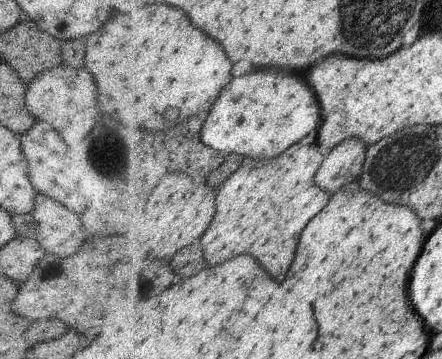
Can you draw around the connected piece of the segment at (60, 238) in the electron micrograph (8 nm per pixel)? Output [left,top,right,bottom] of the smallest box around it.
[33,193,87,255]

